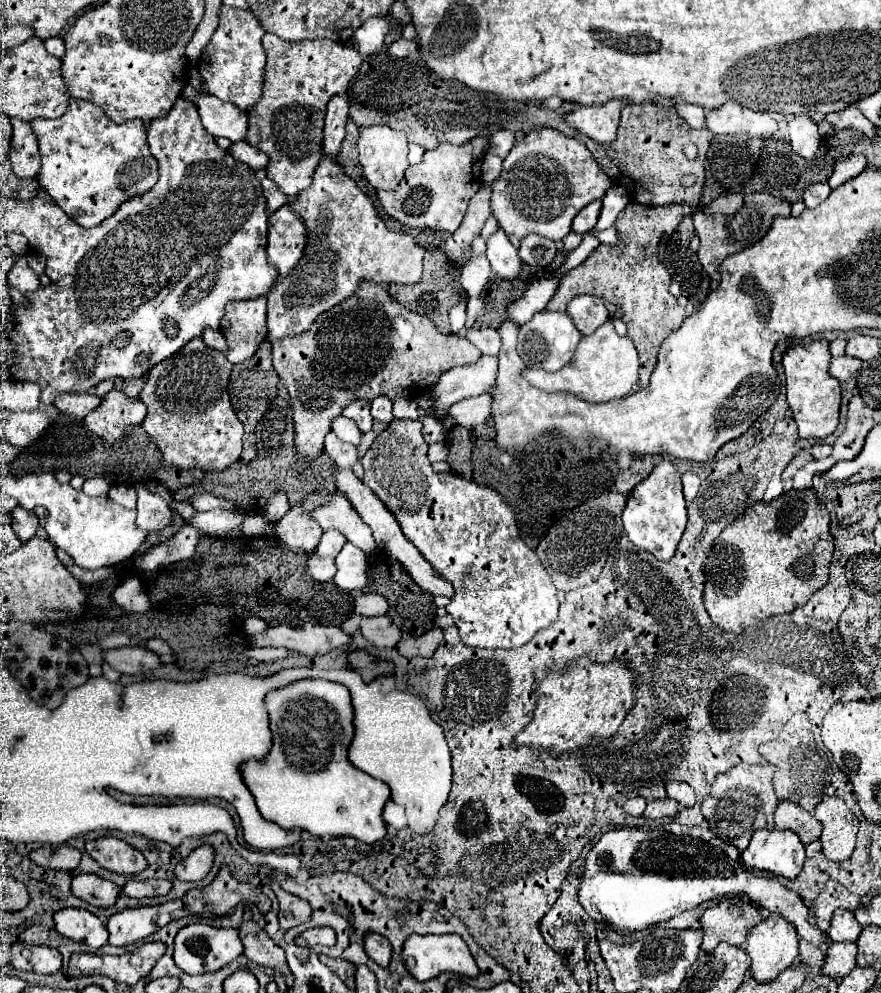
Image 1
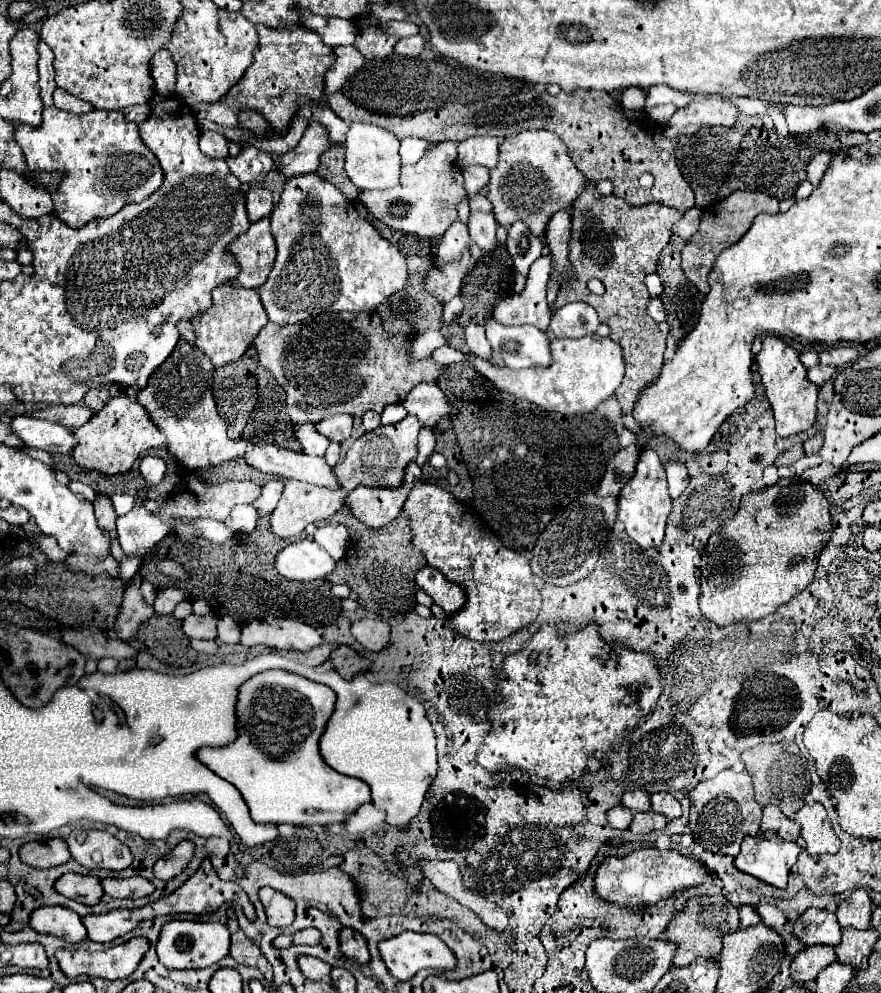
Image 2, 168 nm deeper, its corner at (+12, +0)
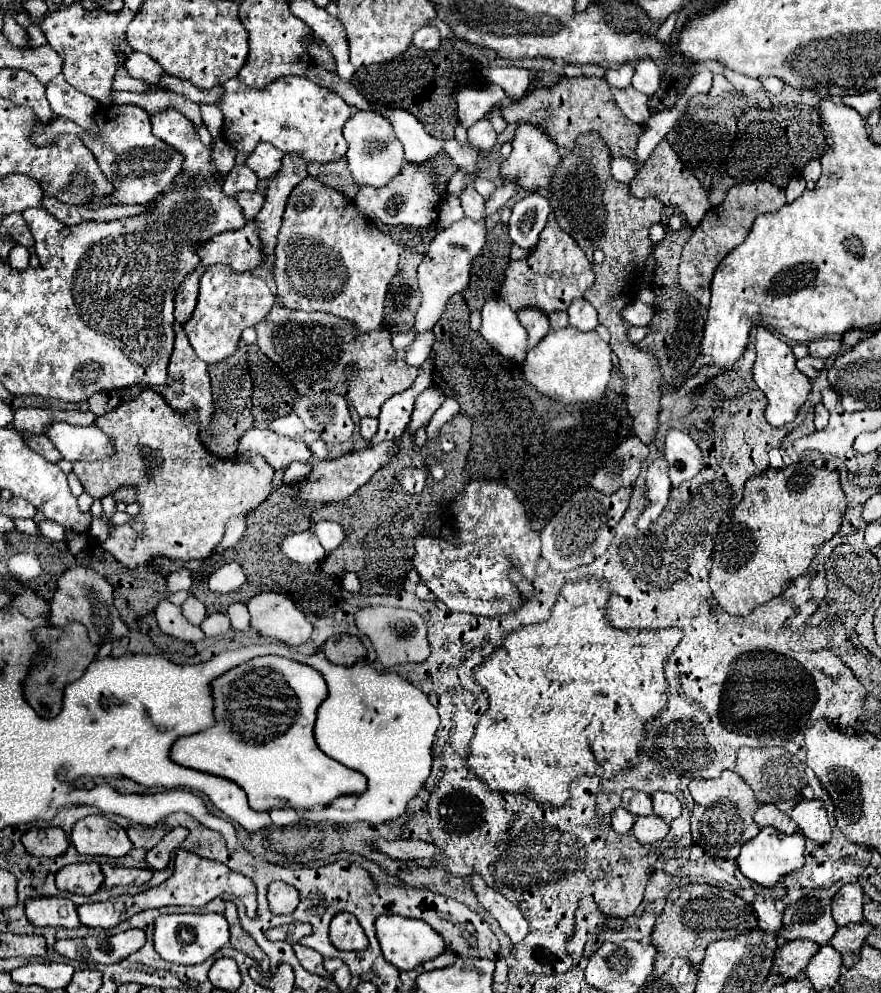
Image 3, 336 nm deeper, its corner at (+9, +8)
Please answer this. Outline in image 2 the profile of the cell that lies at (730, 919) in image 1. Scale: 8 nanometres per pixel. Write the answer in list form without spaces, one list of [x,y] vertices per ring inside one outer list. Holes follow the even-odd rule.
[[[702,895],[692,897],[684,903],[684,907],[674,915],[674,919],[666,927],[666,941],[676,943],[674,963],[676,967],[692,963],[696,957],[714,959],[722,947],[722,935],[728,929],[738,929],[738,909],[726,901],[724,895]]]

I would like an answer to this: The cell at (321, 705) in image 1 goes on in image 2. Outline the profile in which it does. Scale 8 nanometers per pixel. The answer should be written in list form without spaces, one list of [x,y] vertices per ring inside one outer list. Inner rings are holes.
[[[268,669],[260,675],[252,675],[238,689],[236,701],[236,731],[238,737],[226,747],[202,747],[196,751],[196,759],[214,771],[218,777],[232,783],[244,797],[250,817],[256,823],[280,825],[342,825],[360,805],[370,803],[370,787],[356,777],[346,777],[328,767],[318,751],[318,739],[326,729],[326,721],[334,711],[336,695],[316,681],[308,681],[296,673],[282,669]]]

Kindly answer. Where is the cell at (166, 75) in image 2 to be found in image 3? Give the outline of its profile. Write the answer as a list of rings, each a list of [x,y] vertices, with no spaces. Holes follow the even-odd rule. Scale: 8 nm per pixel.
[[[139,51],[129,55],[129,59],[125,63],[125,69],[131,77],[143,79],[147,83],[157,83],[163,77],[163,67],[159,67],[159,63],[155,63],[149,55],[139,53]]]

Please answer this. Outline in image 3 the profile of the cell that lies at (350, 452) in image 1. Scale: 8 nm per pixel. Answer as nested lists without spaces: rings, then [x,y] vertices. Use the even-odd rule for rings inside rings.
[[[289,413],[289,415],[285,415],[285,417],[273,419],[273,421],[269,423],[269,429],[277,431],[279,435],[287,435],[287,437],[291,437],[291,439],[295,439],[295,441],[303,441],[303,443],[307,443],[307,445],[311,445],[313,441],[319,439],[319,433],[307,429],[307,427],[303,425],[303,421],[301,421],[295,413]]]

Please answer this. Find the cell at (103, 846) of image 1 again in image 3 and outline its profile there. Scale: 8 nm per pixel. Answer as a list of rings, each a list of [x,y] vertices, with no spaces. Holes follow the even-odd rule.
[[[89,815],[77,821],[71,831],[71,841],[83,855],[125,857],[133,847],[125,829],[103,815]]]

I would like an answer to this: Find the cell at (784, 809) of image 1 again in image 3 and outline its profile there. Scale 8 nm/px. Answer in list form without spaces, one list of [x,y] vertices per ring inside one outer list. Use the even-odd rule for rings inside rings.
[[[765,803],[757,809],[755,813],[755,821],[759,827],[765,827],[765,825],[771,825],[771,827],[777,827],[781,833],[785,835],[791,835],[797,831],[797,823],[783,811],[779,811],[773,803]]]

